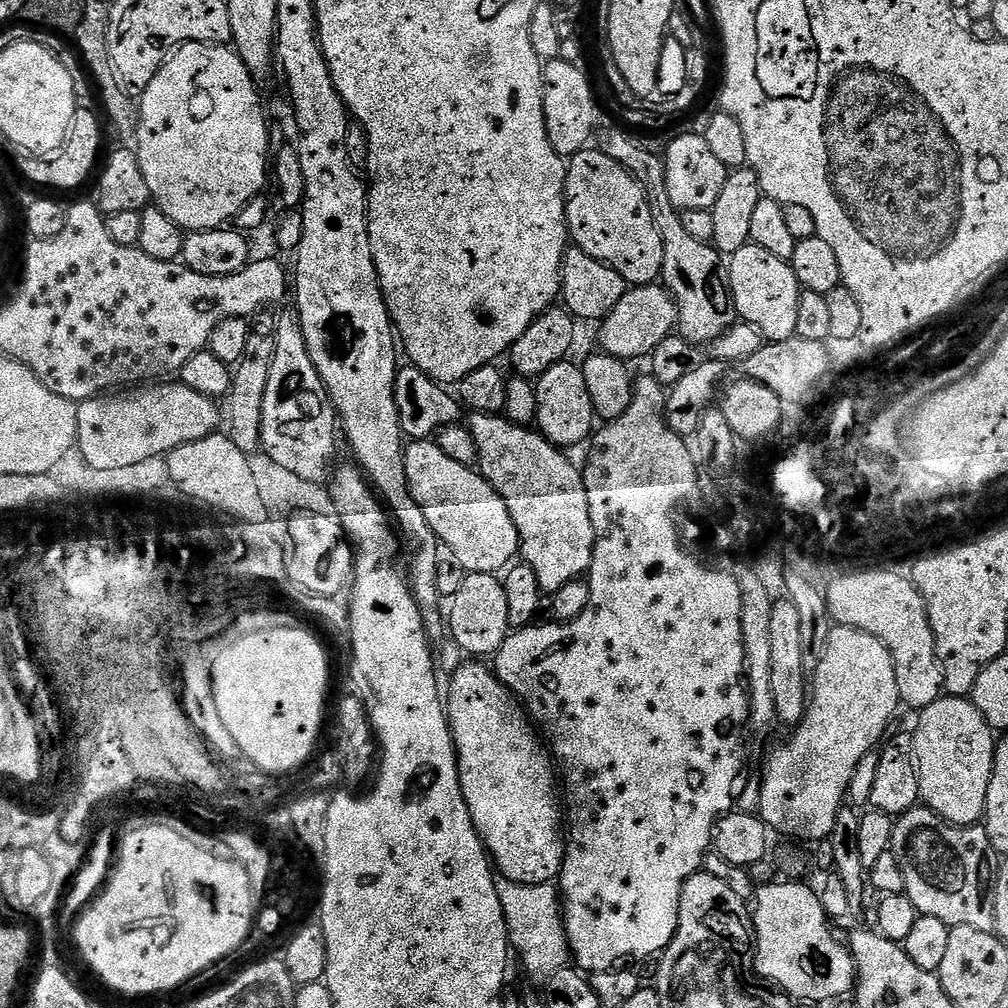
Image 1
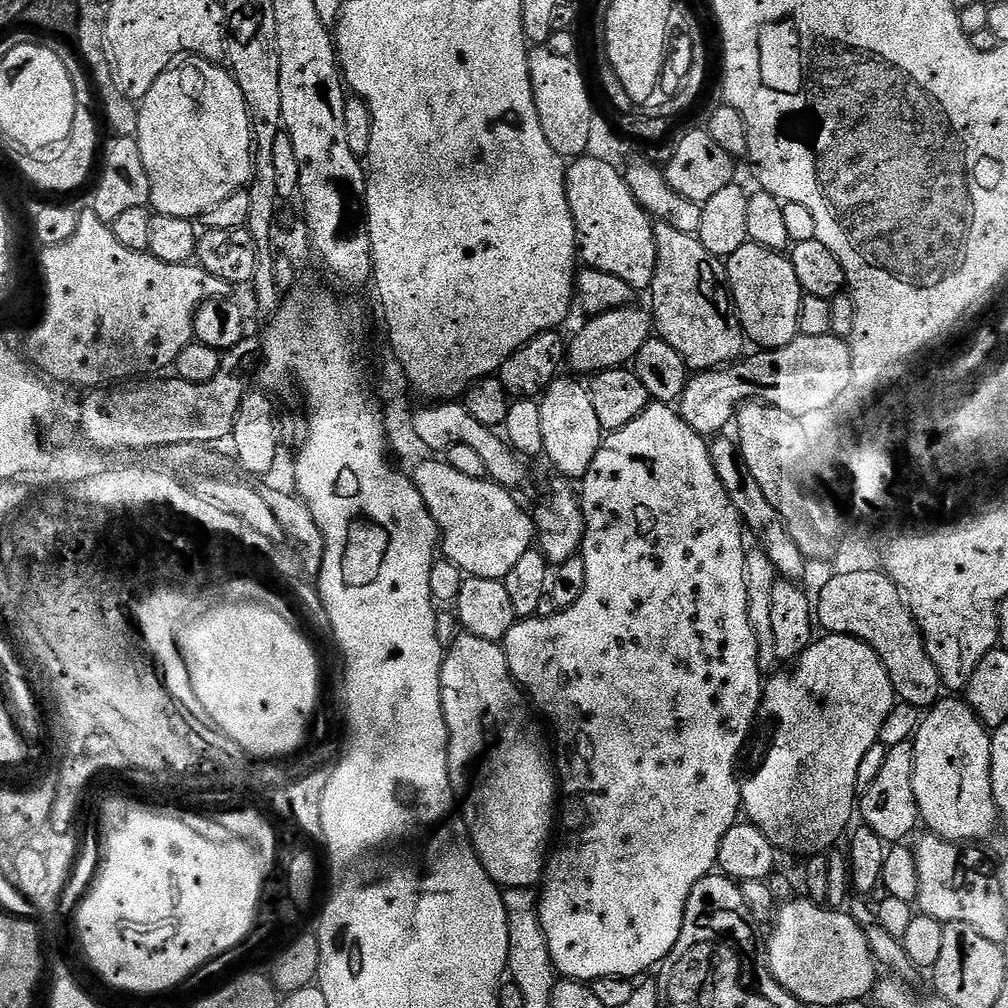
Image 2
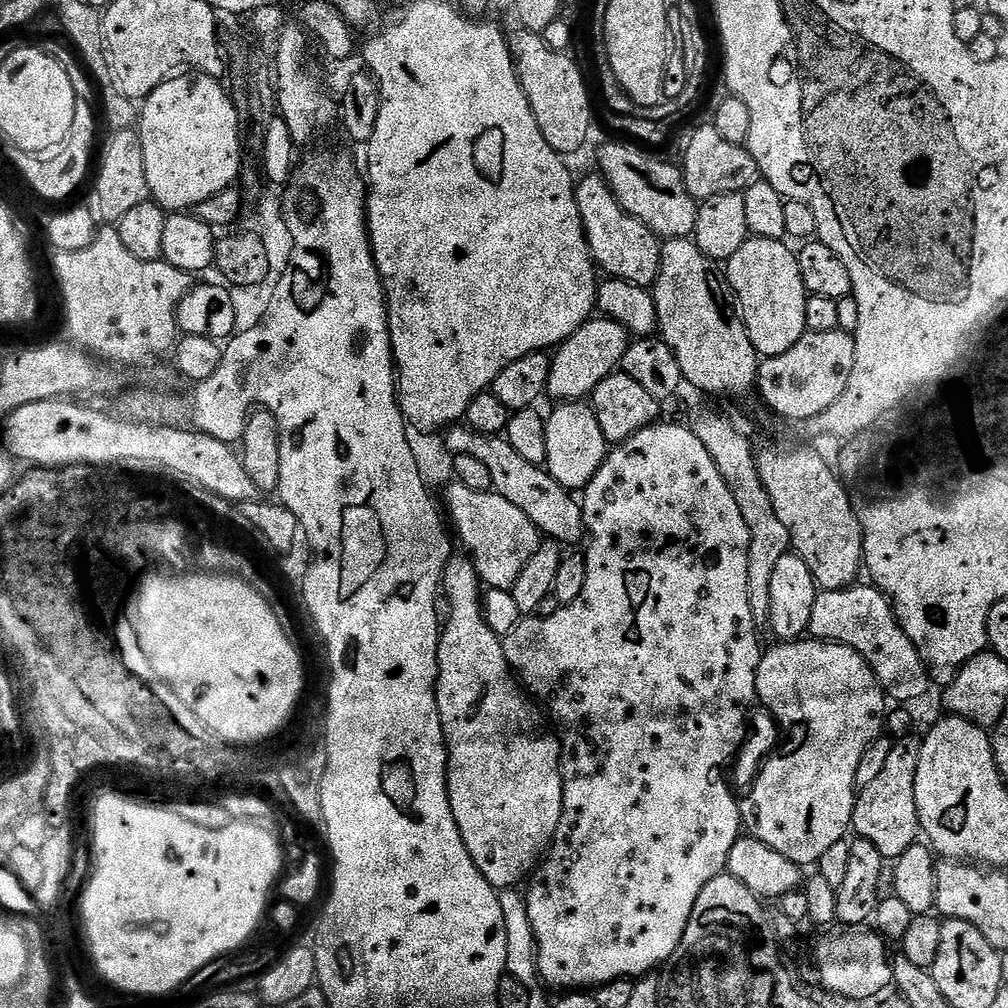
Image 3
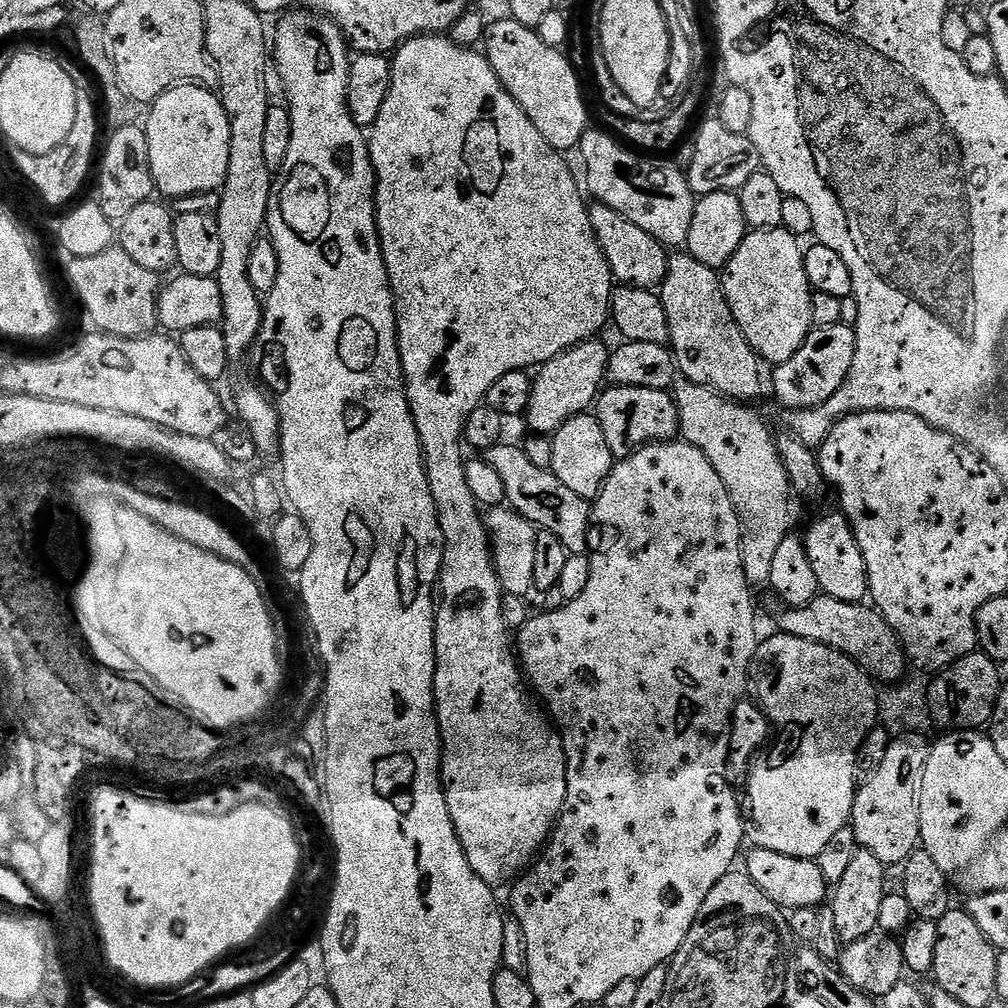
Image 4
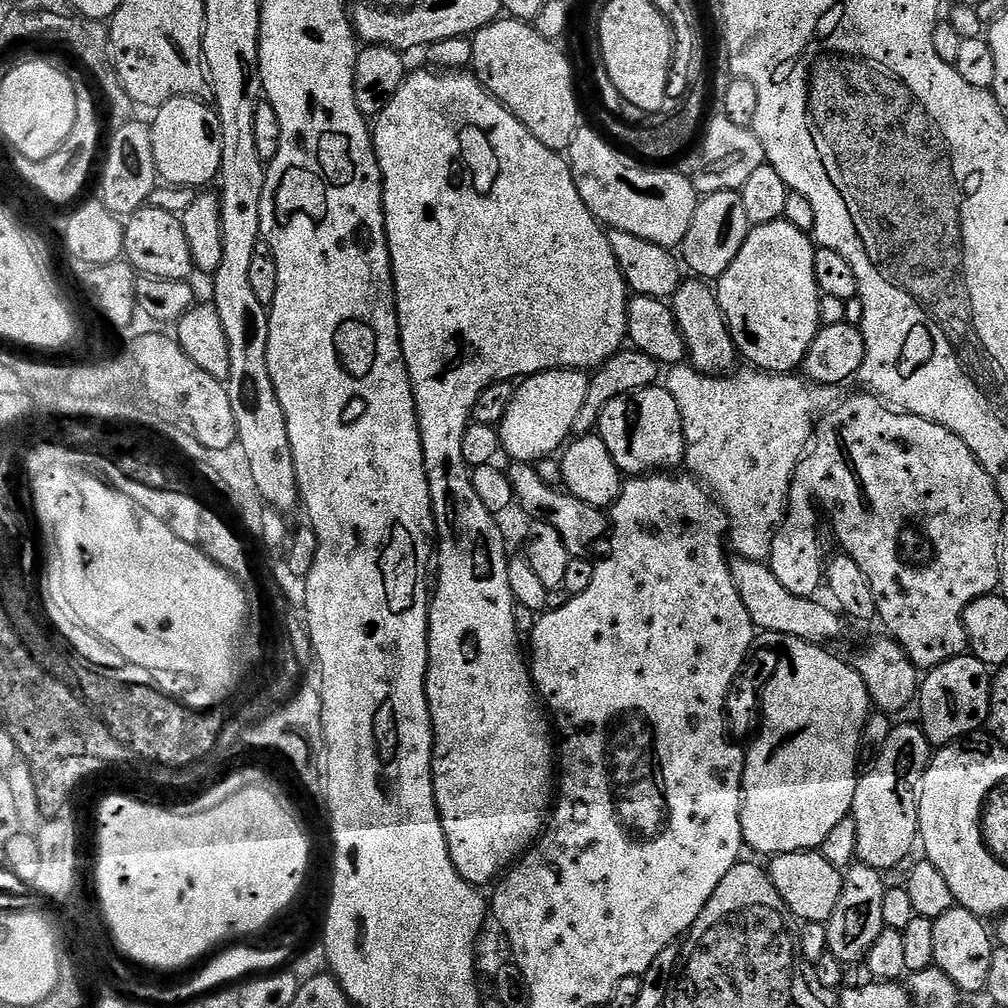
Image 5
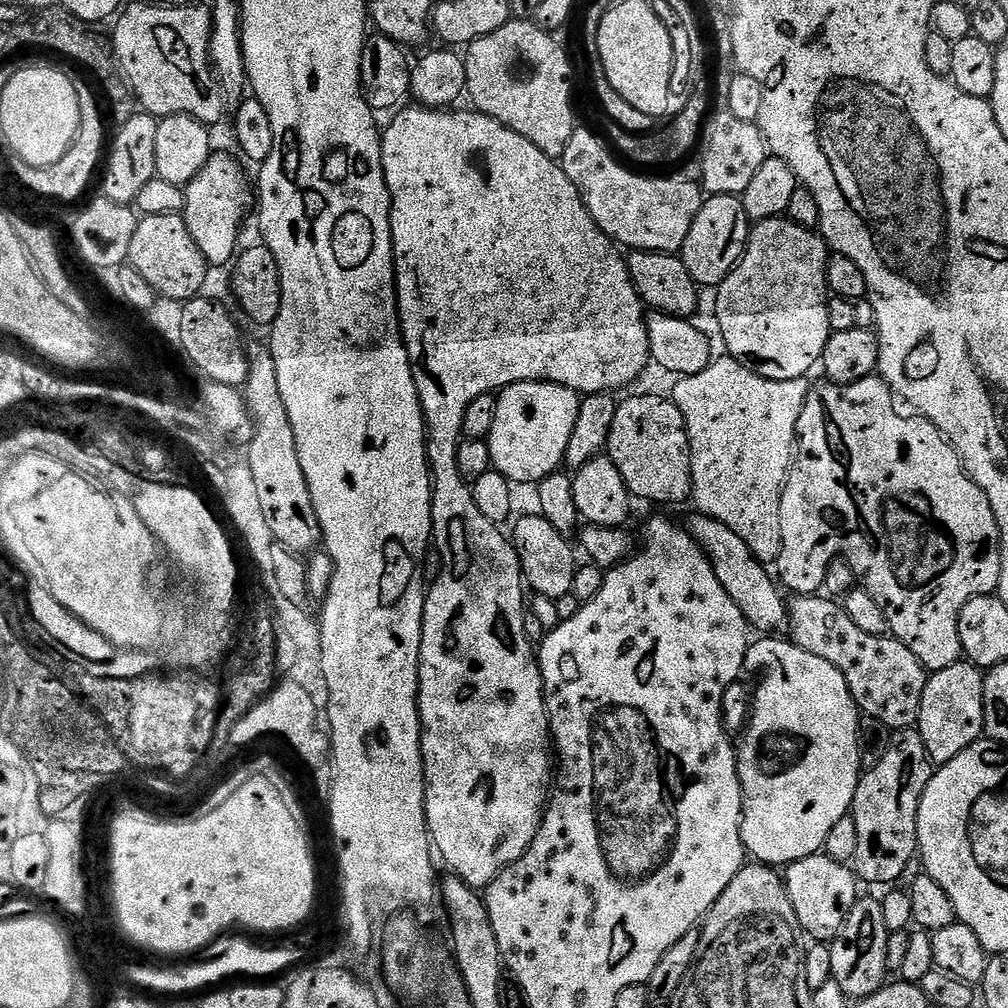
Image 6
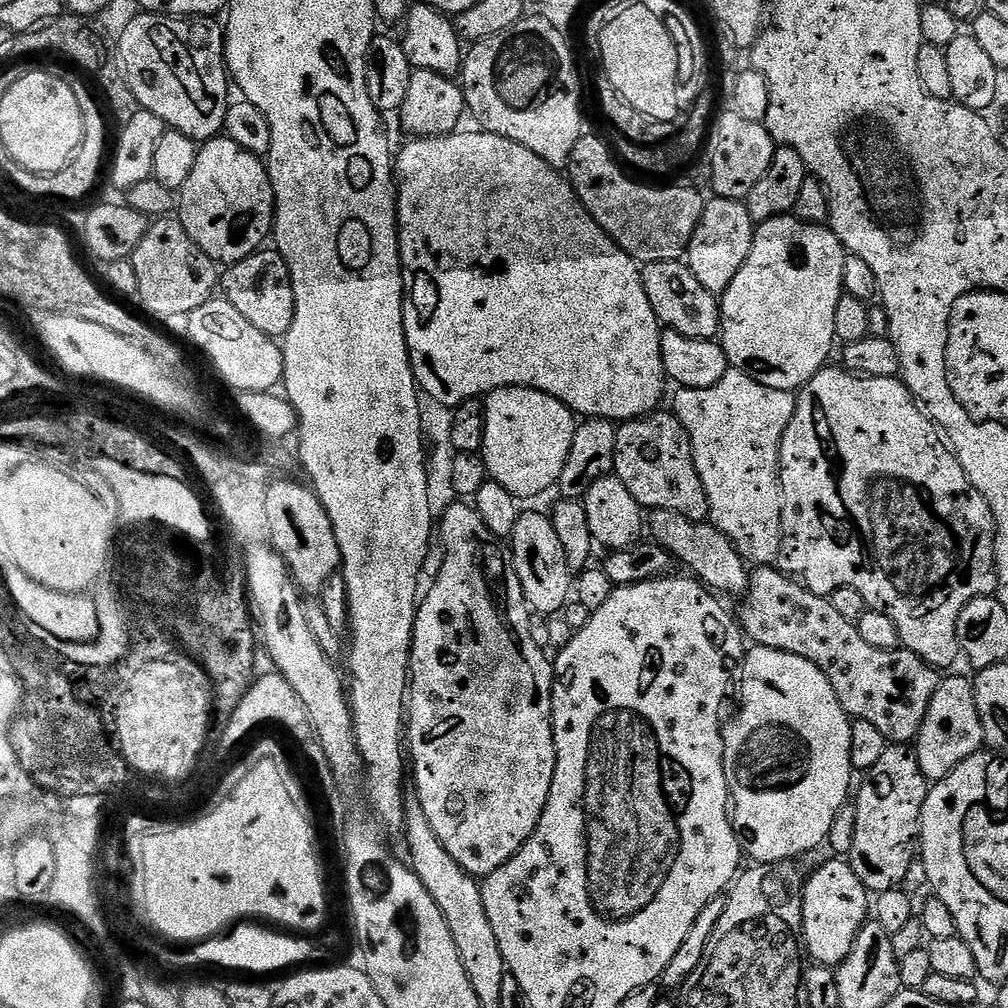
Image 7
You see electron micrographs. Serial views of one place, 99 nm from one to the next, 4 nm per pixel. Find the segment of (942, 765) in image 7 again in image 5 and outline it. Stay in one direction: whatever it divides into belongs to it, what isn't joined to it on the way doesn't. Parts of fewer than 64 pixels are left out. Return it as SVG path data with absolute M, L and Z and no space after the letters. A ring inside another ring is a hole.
M971 654L955 656L953 660L942 662L923 677L918 693L918 723L923 728L929 745L955 744L979 733L976 731L987 725L992 677L989 665Z

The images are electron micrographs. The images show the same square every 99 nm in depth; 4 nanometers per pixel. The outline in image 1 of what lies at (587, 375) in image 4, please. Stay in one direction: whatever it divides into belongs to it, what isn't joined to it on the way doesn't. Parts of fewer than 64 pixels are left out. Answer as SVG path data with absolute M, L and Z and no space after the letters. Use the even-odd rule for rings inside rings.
M659 283L632 286L622 298L622 302L618 302L618 306L614 306L612 313L602 321L602 348L609 356L625 362L633 362L632 360L638 359L639 356L648 358L667 336L673 335L676 327L676 303L667 288Z

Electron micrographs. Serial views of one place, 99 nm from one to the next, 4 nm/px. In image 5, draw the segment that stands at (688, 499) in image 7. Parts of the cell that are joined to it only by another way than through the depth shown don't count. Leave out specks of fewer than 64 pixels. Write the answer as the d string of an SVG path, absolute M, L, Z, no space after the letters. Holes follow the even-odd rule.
M664 386L639 388L637 392L627 392L624 396L614 398L614 402L610 402L600 411L598 435L602 438L602 442L606 442L606 450L610 450L610 458L614 458L621 473L628 478L676 470L679 469L676 468L679 464L685 463L686 438L682 426L682 414L678 410L678 402L674 402L674 398Z

